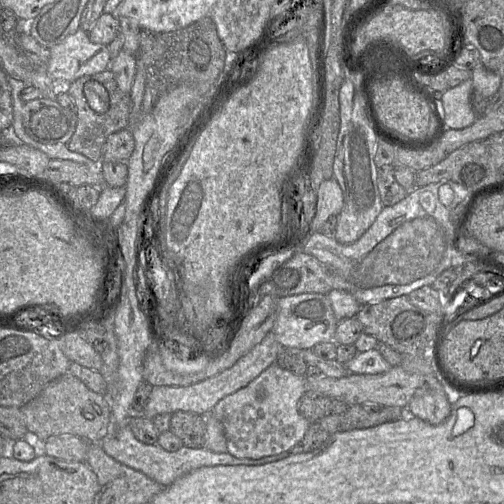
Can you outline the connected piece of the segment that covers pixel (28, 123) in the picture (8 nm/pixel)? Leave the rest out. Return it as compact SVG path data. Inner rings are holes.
M40 97L24 103L23 125L27 134L43 144L67 144L77 117L55 99Z

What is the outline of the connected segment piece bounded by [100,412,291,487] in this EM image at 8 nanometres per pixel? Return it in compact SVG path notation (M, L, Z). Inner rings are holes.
M110 412L110 432L102 439L100 443L101 447L105 451L107 455L112 457L114 460L134 469L139 472L142 472L150 479L154 480L155 482L161 484L163 487L167 487L170 484L172 484L176 479L179 477L196 470L201 467L210 467L210 466L218 466L218 465L253 465L253 466L259 466L275 461L282 460L284 458L287 458L288 454L291 452L291 449L288 451L282 452L280 454L272 455L272 456L266 456L260 459L246 459L246 458L236 458L232 456L231 454L225 452L225 453L215 453L212 452L204 447L193 449L186 446L182 446L180 449L174 452L168 452L164 450L161 446L159 446L157 443L148 445L140 442L133 434L131 428L129 425L126 425L122 428L115 429L111 431L111 412Z

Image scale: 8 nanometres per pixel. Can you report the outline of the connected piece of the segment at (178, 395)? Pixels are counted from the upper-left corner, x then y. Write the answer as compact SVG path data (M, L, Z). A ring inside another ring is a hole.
M272 331L242 356L232 367L206 380L188 386L154 386L147 400L144 417L152 419L158 414L173 414L177 411L192 412L198 415L210 411L222 398L248 385L265 369L275 363L282 347Z

